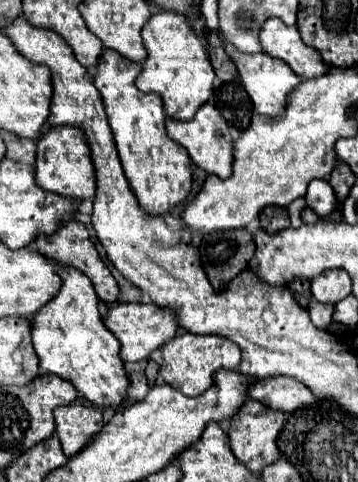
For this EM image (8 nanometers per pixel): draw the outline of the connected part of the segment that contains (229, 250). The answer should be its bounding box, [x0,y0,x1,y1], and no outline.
[199,227,255,291]

